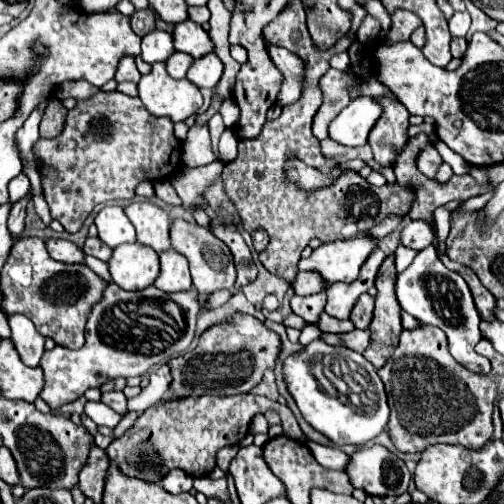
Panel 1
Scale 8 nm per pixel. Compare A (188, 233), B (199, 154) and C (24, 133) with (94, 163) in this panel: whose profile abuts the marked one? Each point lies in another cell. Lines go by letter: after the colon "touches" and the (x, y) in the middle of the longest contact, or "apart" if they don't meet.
A: apart
B: touches (179, 155)
C: touches (36, 155)

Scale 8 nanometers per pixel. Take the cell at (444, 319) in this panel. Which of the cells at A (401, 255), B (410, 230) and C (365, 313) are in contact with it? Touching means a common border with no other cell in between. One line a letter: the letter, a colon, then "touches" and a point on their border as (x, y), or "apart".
A: touches (408, 265)
B: touches (425, 248)
C: apart

